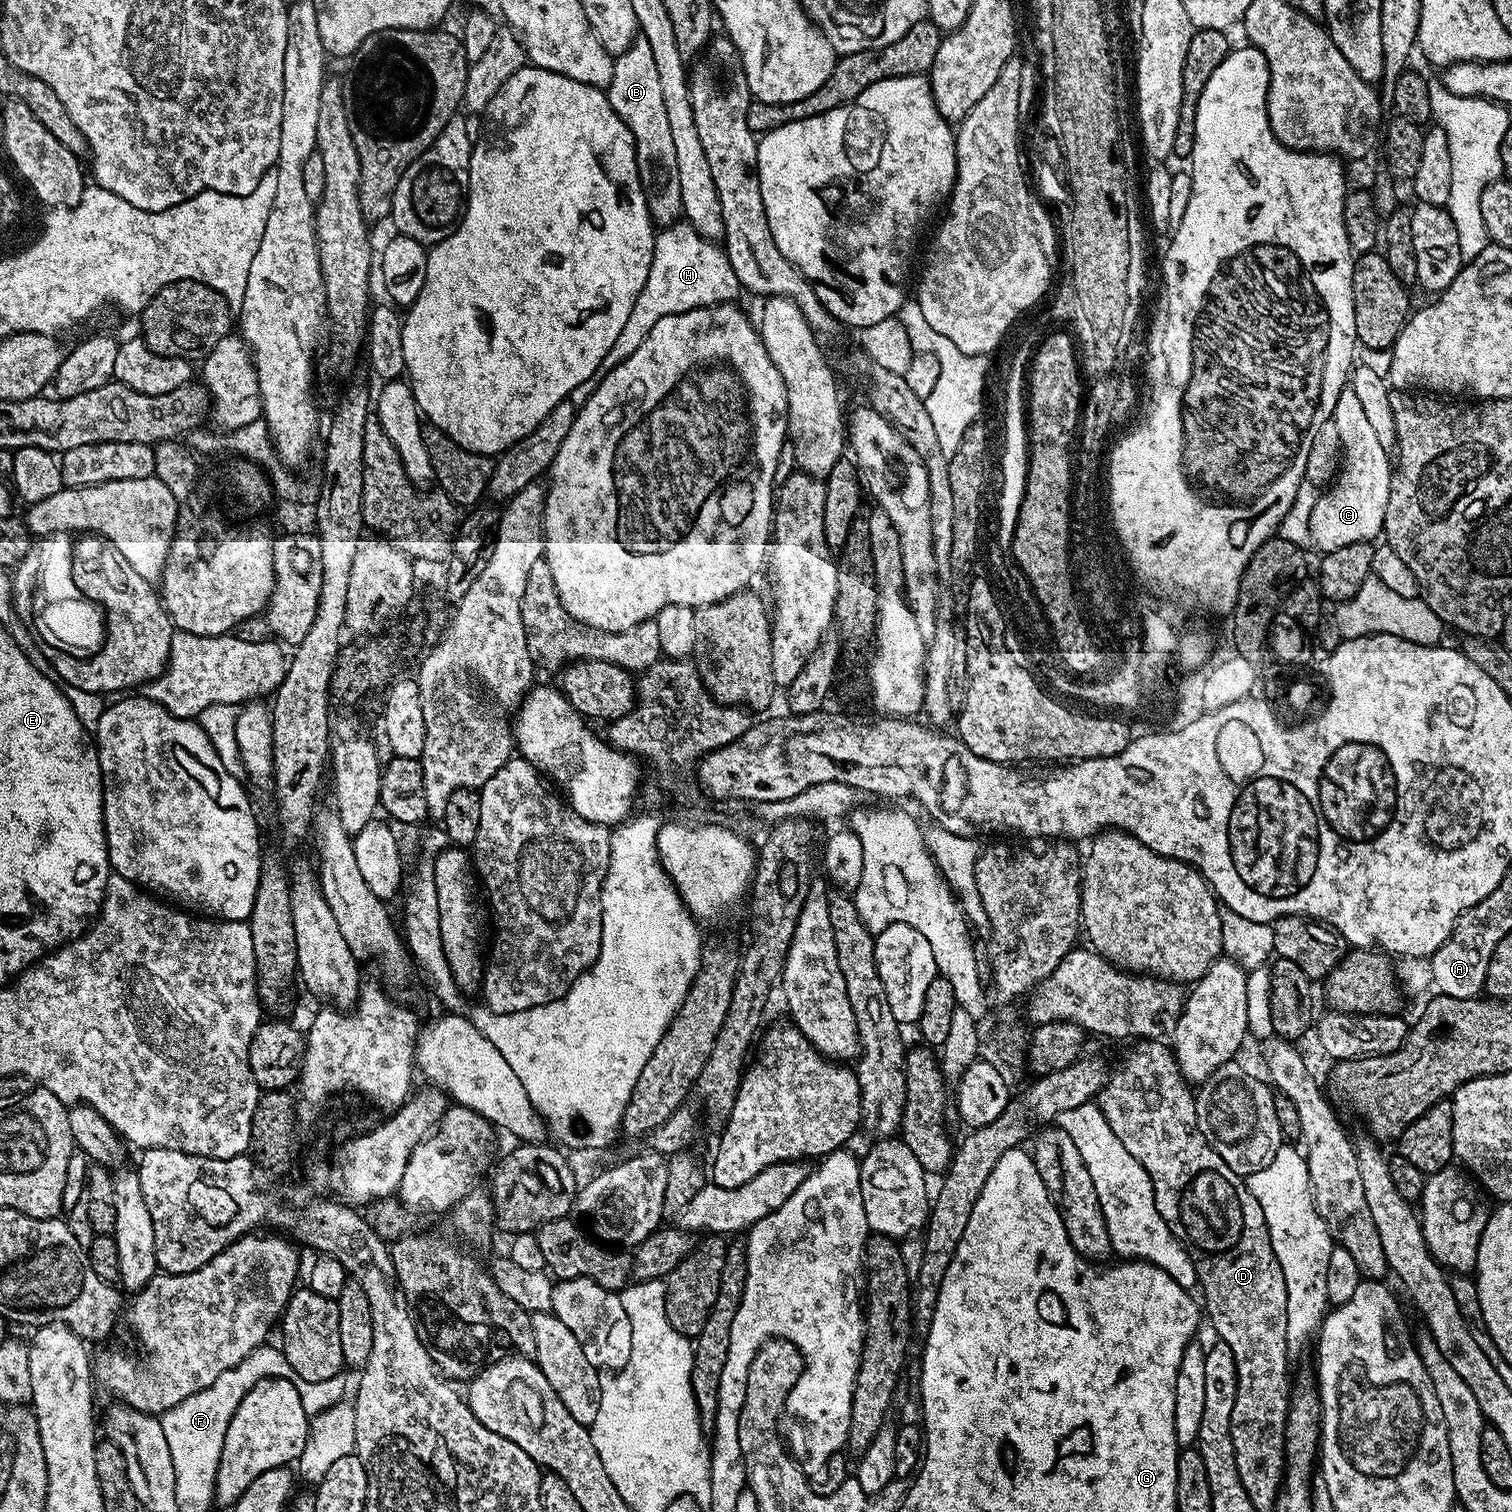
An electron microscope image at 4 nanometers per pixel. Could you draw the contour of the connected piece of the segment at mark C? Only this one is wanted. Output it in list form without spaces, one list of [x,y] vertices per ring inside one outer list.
[[[1351,386],[1339,392],[1333,420],[1340,434],[1341,466],[1335,480],[1324,490],[1326,492],[1311,505],[1309,518],[1311,543],[1318,546],[1321,553],[1333,552],[1342,546],[1367,543],[1381,535],[1394,471],[1388,449],[1382,446],[1377,431],[1371,428],[1358,394],[1354,393]]]

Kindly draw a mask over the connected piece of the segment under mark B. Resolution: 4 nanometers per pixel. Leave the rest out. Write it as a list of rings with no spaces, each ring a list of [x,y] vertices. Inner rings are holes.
[[[643,38],[632,41],[622,55],[615,57],[613,80],[607,89],[610,106],[626,122],[636,143],[638,174],[642,182],[648,212],[656,226],[671,226],[682,216],[682,185],[678,183],[678,154],[674,154],[674,138],[670,135],[670,122],[666,119],[666,105],[662,103],[662,90],[658,69],[650,42]]]

